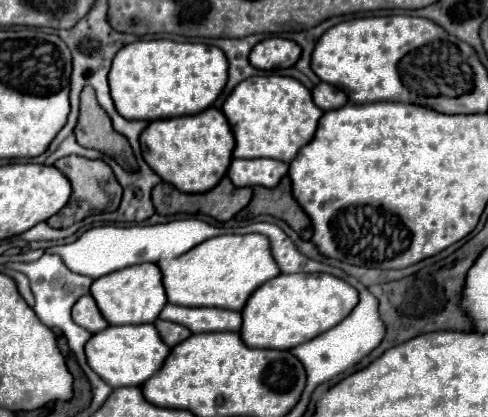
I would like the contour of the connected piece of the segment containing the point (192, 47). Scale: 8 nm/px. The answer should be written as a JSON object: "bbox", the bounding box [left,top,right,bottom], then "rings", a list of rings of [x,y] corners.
{"bbox":[108,41,228,121],"rings":[[[134,41],[116,53],[108,79],[116,111],[124,119],[156,121],[194,115],[212,105],[222,93],[228,81],[228,59],[224,51],[204,43]]]}

